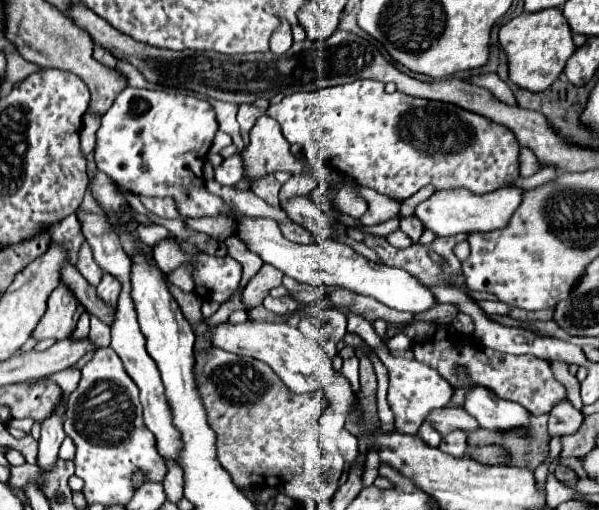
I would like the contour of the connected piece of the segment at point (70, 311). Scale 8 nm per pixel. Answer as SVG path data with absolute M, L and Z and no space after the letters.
M60 283L48 297L48 309L38 321L36 329L32 331L32 339L60 341L70 337L82 313L84 313L84 307L74 299L70 289Z

